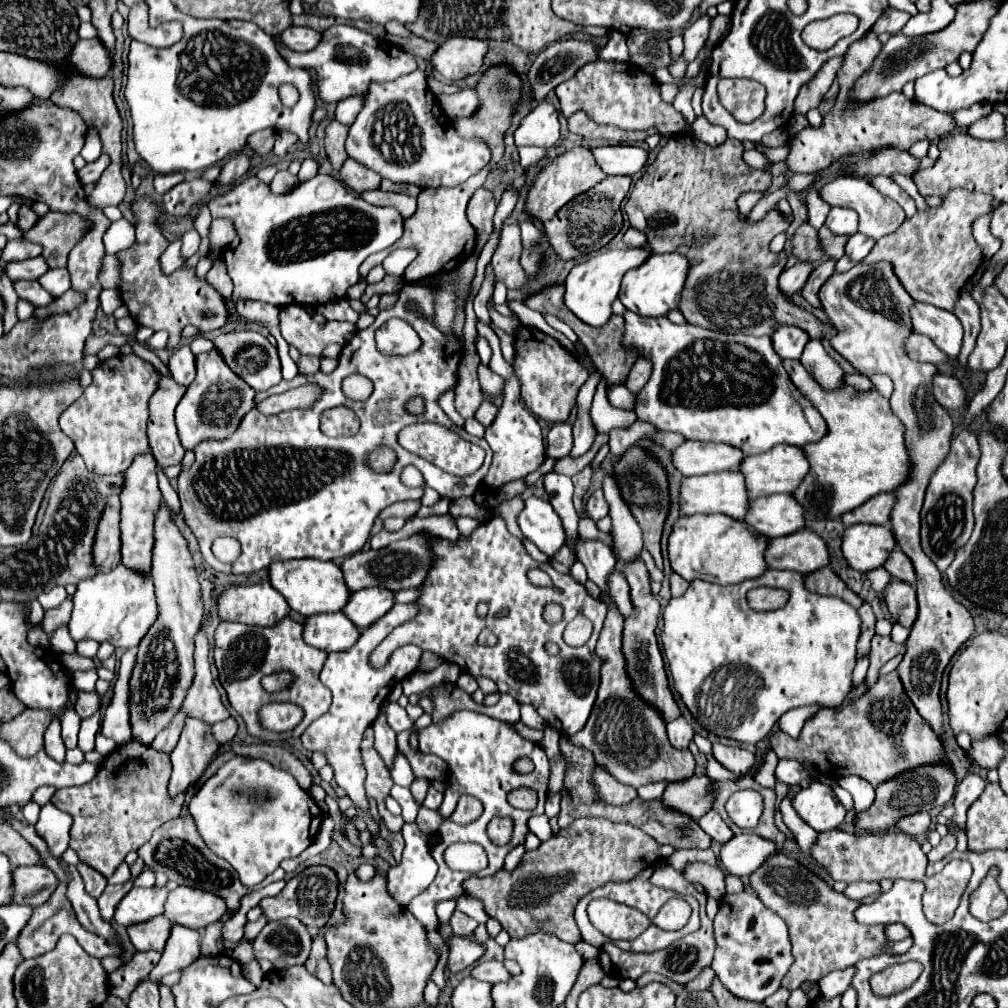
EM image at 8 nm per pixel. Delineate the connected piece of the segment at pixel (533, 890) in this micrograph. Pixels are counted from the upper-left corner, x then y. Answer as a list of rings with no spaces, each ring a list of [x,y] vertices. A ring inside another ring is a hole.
[[[581,818],[575,828],[559,830],[537,850],[525,852],[515,870],[499,870],[489,878],[471,876],[465,880],[465,894],[483,902],[485,912],[499,920],[511,934],[521,938],[533,932],[551,932],[565,942],[579,942],[581,934],[573,920],[575,904],[585,892],[607,884],[609,880],[631,880],[637,872],[653,866],[661,858],[669,858],[673,846],[661,846],[645,836],[637,826],[617,824],[605,818]]]

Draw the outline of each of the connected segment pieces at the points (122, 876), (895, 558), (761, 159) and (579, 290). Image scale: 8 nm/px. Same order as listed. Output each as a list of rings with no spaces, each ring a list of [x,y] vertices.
[[[123,862],[117,866],[117,870],[113,872],[113,876],[109,878],[109,884],[121,884],[121,882],[127,882],[129,880],[129,866]]]
[[[895,548],[895,550],[889,554],[889,560],[883,564],[883,568],[885,568],[891,576],[895,576],[895,578],[899,578],[899,580],[903,580],[903,582],[909,582],[909,584],[915,582],[913,564],[911,564],[911,560],[909,560],[899,548]]]
[[[745,150],[745,162],[751,166],[751,168],[765,168],[767,160],[761,152],[757,150]]]
[[[645,248],[599,250],[599,252],[591,254],[587,260],[573,266],[565,280],[565,286],[567,286],[565,306],[577,318],[581,318],[581,322],[585,322],[589,326],[603,326],[611,316],[611,304],[619,296],[619,286],[621,286],[623,274],[627,270],[643,264],[647,260],[647,256],[649,256],[649,252]]]

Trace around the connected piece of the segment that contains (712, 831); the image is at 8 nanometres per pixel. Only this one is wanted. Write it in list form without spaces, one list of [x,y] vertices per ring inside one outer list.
[[[709,810],[705,816],[701,816],[701,820],[697,820],[697,824],[699,824],[711,838],[715,838],[719,844],[725,844],[727,840],[733,838],[731,828],[723,822],[723,818],[721,818],[715,810]]]

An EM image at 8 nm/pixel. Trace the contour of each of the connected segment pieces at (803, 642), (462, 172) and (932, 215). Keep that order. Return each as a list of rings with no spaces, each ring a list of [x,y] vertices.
[[[767,570],[765,574],[751,578],[749,580],[749,590],[759,588],[759,586],[773,586],[773,588],[783,588],[789,590],[789,600],[783,608],[779,610],[771,610],[771,612],[757,612],[753,608],[747,606],[747,594],[743,596],[743,582],[741,584],[733,584],[733,586],[717,586],[711,582],[703,582],[703,580],[693,580],[691,586],[687,588],[687,592],[679,598],[671,598],[669,604],[663,608],[663,630],[661,630],[661,642],[663,642],[663,650],[669,662],[669,670],[673,676],[673,684],[675,690],[679,692],[681,700],[685,702],[685,706],[689,708],[689,712],[695,716],[695,720],[703,718],[703,728],[707,732],[715,732],[715,736],[725,736],[725,738],[733,738],[737,742],[747,742],[747,744],[757,744],[761,742],[765,736],[771,734],[773,726],[779,722],[779,718],[799,706],[821,706],[821,708],[839,708],[845,700],[845,696],[851,690],[851,672],[853,666],[857,662],[857,638],[859,638],[859,614],[857,610],[847,604],[845,600],[833,598],[833,596],[819,596],[813,594],[809,590],[805,590],[803,586],[803,576],[791,570]]]
[[[415,70],[405,76],[399,76],[393,82],[369,84],[369,88],[365,92],[365,104],[363,104],[361,112],[357,114],[355,122],[349,126],[345,150],[347,150],[349,158],[357,160],[359,164],[365,164],[367,168],[379,172],[381,178],[387,178],[391,182],[417,184],[419,188],[441,188],[441,186],[453,188],[489,164],[491,148],[481,138],[465,140],[465,138],[457,136],[457,132],[451,124],[451,118],[447,118],[441,112],[435,94],[431,90],[427,90],[427,82],[425,82],[427,76],[423,76],[423,74],[425,72]]]
[[[953,190],[945,196],[941,208],[929,212],[917,212],[913,218],[903,222],[903,228],[875,242],[873,252],[863,260],[865,264],[889,260],[895,268],[897,278],[913,300],[933,304],[943,310],[953,310],[959,300],[959,290],[975,274],[981,264],[981,248],[971,236],[971,224],[977,216],[991,210],[993,198],[987,194]]]

